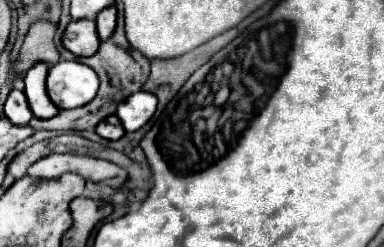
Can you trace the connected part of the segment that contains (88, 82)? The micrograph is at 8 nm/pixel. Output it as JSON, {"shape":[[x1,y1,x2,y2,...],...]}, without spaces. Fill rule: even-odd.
{"shape":[[57,62,49,68,47,92,57,108,79,108,97,94,99,78,95,70,81,62],[77,104,77,106,63,106]]}

